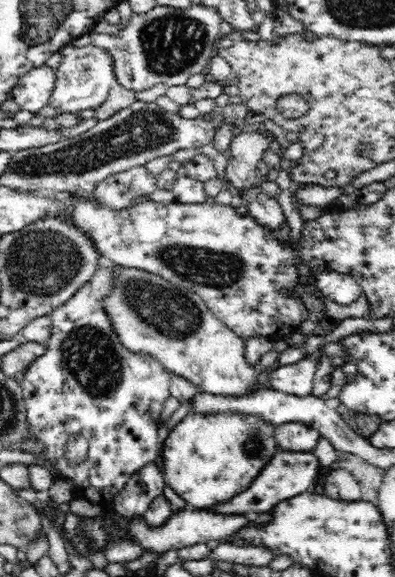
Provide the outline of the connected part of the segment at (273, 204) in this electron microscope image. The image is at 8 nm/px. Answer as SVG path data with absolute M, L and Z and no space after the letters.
M259 186L245 193L244 198L238 200L248 206L249 216L253 217L260 226L264 226L272 233L282 229L284 225L288 226L282 207L276 199L263 194Z

